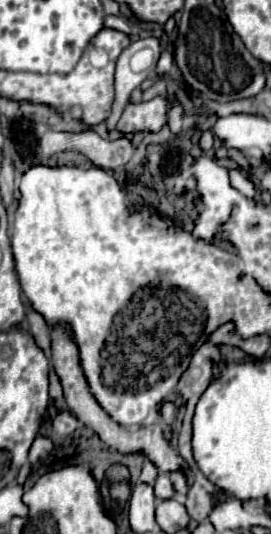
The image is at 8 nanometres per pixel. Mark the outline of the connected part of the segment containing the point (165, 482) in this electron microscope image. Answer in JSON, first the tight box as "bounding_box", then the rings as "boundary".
{"bounding_box":[154,473,174,499],"boundary":[[[160,473],[156,477],[156,481],[154,481],[154,495],[156,495],[156,499],[170,499],[174,495],[172,483],[170,483],[166,473]]]}

